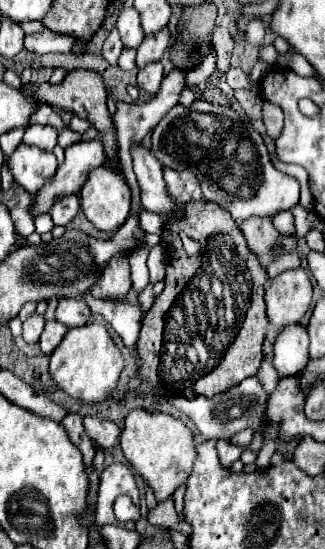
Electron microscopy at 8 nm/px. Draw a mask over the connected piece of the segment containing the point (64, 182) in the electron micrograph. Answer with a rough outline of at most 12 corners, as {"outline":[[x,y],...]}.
{"outline":[[99,138],[67,146],[53,184],[33,196],[33,216],[77,194],[89,170],[111,166]]}

